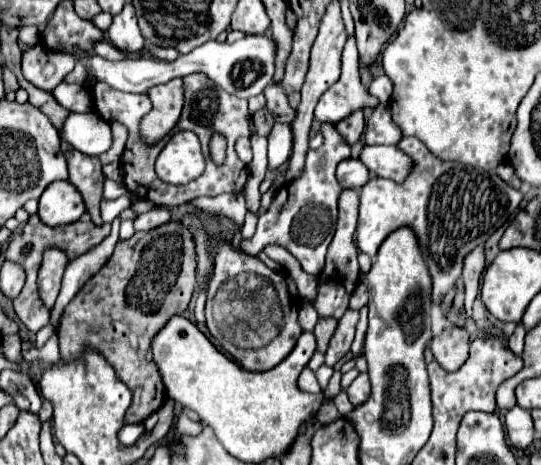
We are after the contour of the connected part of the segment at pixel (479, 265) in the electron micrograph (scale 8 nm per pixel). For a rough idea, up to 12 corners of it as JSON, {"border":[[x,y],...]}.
{"border":[[483,246],[475,248],[463,266],[465,312],[471,316],[485,270]]}

